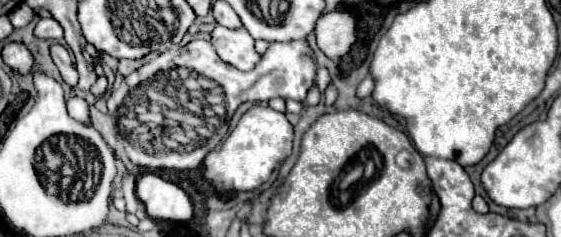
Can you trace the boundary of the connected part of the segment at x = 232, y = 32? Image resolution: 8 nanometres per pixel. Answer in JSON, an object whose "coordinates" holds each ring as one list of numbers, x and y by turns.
{"coordinates":[[218,25,212,31,212,45,224,63,240,71,254,69,260,61,260,55,254,49,254,39,246,29,228,29]]}

